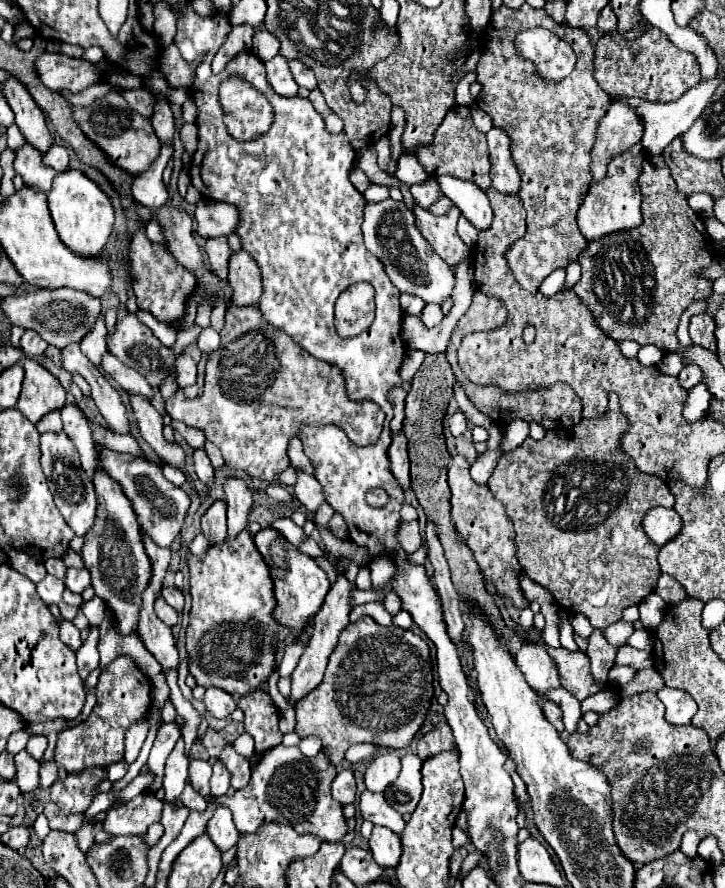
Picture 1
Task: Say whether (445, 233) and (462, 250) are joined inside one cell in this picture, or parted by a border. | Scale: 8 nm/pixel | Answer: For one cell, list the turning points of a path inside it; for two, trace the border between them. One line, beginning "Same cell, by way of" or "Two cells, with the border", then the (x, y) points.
Same cell, by way of (454, 241)

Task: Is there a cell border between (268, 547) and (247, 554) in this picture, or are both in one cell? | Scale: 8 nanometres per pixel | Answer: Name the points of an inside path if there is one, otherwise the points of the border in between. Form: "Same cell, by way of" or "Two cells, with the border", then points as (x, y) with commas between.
Two cells, with the border (253, 538), (259, 554), (261, 554), (265, 564), (269, 567), (276, 602)

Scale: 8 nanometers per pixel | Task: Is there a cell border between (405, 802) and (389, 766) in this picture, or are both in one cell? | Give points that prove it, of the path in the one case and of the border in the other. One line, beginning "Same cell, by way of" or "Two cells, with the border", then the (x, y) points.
Two cells, with the border (383, 793), (385, 791), (385, 788), (387, 788), (387, 786), (392, 785), (392, 783), (397, 779), (397, 776), (399, 776), (400, 759)

